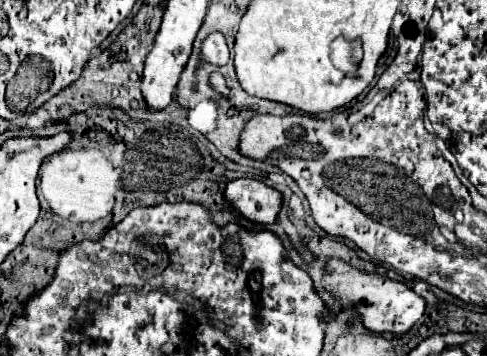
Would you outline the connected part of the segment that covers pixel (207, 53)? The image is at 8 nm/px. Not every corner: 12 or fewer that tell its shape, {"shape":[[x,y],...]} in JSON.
{"shape":[[220,32],[204,38],[198,68],[224,66],[230,58],[226,38]]}

